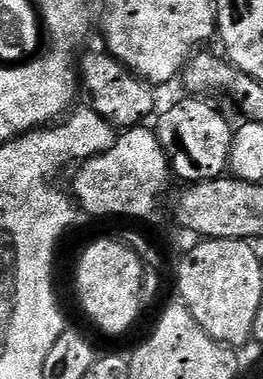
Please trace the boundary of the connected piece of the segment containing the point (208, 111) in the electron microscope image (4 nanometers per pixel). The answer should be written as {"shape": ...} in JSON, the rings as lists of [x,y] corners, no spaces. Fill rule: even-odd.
{"shape":[[[185,98],[180,100],[173,108],[168,108],[164,113],[159,113],[160,121],[154,124],[156,137],[160,145],[164,147],[164,153],[168,156],[169,165],[177,177],[184,182],[199,182],[202,180],[219,180],[229,171],[228,159],[230,158],[230,146],[232,145],[233,125],[228,125],[228,120],[204,98]]]}

